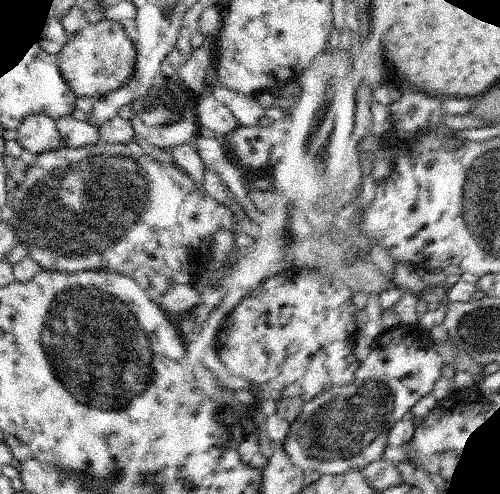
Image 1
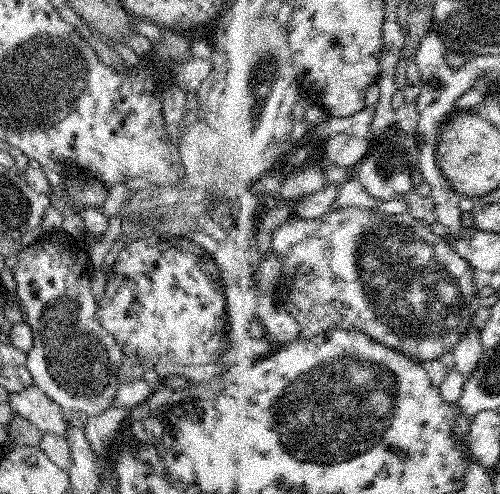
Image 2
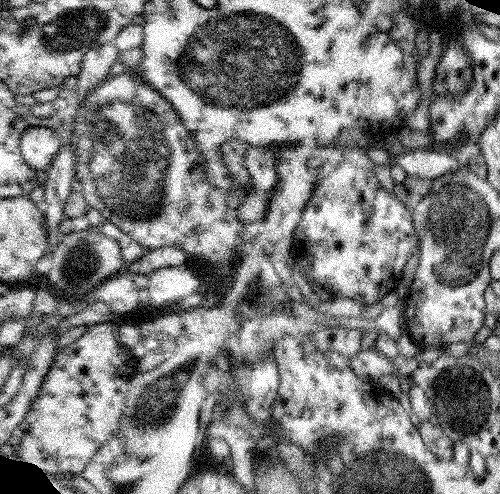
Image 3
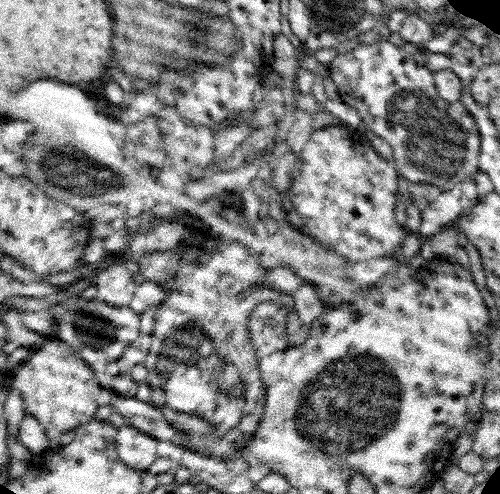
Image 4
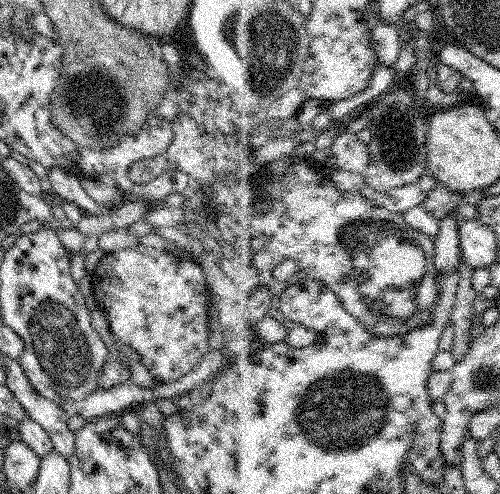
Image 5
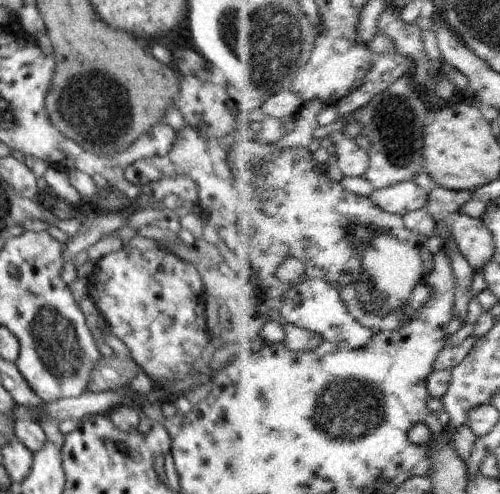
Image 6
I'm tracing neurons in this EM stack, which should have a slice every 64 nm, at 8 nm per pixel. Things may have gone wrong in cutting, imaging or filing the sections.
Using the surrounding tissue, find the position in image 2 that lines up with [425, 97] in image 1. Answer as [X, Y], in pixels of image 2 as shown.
[170, 30]

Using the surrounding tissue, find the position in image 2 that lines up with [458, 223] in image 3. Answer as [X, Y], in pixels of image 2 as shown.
[72, 358]

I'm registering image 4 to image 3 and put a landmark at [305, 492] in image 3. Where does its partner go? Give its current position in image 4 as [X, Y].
[152, 15]

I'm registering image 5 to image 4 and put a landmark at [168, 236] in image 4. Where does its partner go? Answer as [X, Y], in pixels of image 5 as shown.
[280, 171]

